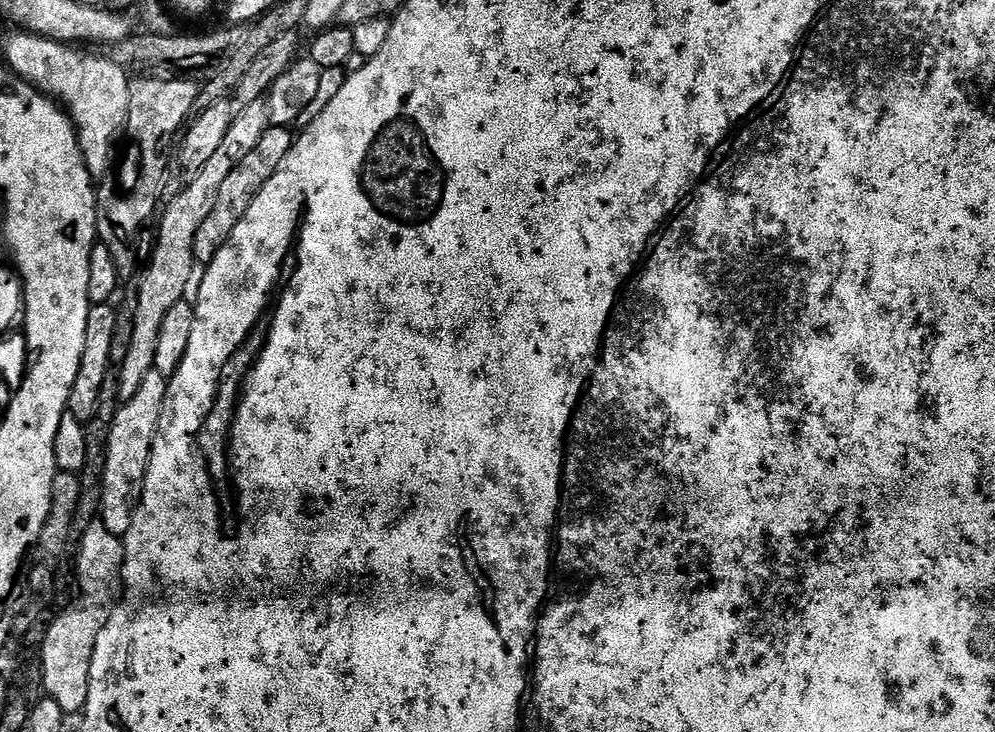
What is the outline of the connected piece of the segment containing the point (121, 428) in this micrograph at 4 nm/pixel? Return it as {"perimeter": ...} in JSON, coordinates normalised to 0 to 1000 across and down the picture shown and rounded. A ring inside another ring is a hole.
{"perimeter":[[[154,505],[143,516],[143,525],[134,541],[124,548],[125,553],[117,563],[113,574],[113,586],[109,590],[109,619],[105,623],[105,668],[101,672],[101,710],[113,735],[123,735],[131,724],[133,704],[141,686],[141,676],[145,668],[145,654],[149,641],[149,627],[153,624],[153,605],[161,583],[161,567],[165,545],[169,537],[169,519],[162,508]]]}

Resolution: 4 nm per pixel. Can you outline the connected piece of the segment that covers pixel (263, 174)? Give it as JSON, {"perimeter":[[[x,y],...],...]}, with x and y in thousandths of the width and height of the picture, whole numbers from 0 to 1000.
{"perimeter":[[[289,172],[269,173],[263,189],[259,189],[255,205],[251,205],[251,210],[247,210],[247,216],[243,216],[243,221],[239,221],[235,232],[231,232],[231,238],[227,238],[227,249],[223,249],[223,260],[219,260],[219,270],[215,270],[211,292],[207,292],[203,309],[199,309],[199,320],[195,320],[195,347],[202,362],[207,363],[217,351],[219,342],[223,342],[225,332],[235,320],[235,309],[239,309],[243,292],[247,292],[254,268],[259,265],[261,255],[279,232],[294,199],[293,178]]]}

